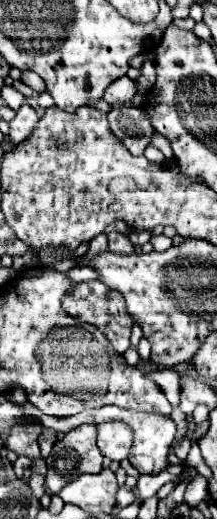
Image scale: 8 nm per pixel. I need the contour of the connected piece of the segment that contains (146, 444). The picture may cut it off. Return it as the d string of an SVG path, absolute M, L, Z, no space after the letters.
M101 406L99 414L93 414L93 418L89 418L89 422L93 422L93 424L103 424L109 420L121 420L133 428L135 442L133 442L129 460L141 474L159 474L161 470L165 470L165 466L169 464L169 460L167 460L169 446L177 434L177 426L171 416L157 414L157 412L133 412L133 410L125 410L125 408L117 408L117 406Z

